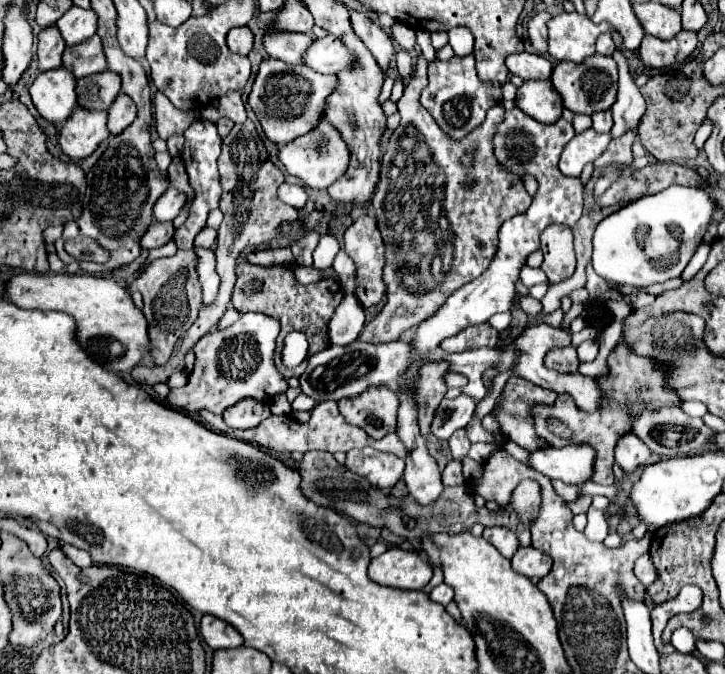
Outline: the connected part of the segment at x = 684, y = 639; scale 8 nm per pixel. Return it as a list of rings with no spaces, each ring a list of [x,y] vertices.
[[[679,627],[671,635],[671,645],[681,653],[693,653],[695,651],[695,637],[693,637],[693,633],[689,629]]]

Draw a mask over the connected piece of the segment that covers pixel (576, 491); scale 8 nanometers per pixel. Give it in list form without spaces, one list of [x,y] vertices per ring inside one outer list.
[[[561,480],[552,481],[556,493],[562,497],[565,502],[571,502],[579,498],[581,487],[563,483]]]

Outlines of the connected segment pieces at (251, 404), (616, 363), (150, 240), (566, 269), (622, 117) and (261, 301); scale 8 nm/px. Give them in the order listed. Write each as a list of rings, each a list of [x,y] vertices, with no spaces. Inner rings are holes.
[[[255,399],[239,401],[237,405],[225,409],[225,413],[223,413],[227,425],[233,427],[233,429],[251,429],[251,427],[257,427],[269,415],[271,415],[269,405],[261,403],[261,401],[255,401]]]
[[[621,337],[617,341],[617,345],[613,347],[613,351],[607,357],[607,365],[609,365],[609,373],[607,375],[599,375],[597,379],[597,387],[601,389],[601,405],[595,413],[585,413],[579,407],[575,407],[575,401],[567,395],[561,393],[557,395],[557,401],[549,407],[545,405],[537,405],[537,409],[533,409],[533,417],[535,417],[535,429],[537,435],[545,437],[553,447],[560,448],[565,446],[567,439],[557,437],[549,431],[547,419],[559,419],[561,423],[565,423],[571,429],[571,441],[589,441],[589,445],[593,445],[597,449],[597,465],[595,465],[595,475],[593,475],[593,483],[601,483],[601,485],[613,485],[615,475],[613,475],[613,449],[619,441],[621,435],[631,433],[633,429],[633,415],[641,409],[661,409],[663,405],[669,407],[679,407],[681,401],[675,395],[675,391],[667,389],[667,381],[663,369],[667,369],[667,365],[661,365],[659,361],[651,361],[649,357],[639,357],[637,353],[633,353],[633,349],[625,343],[625,337]]]
[[[153,221],[147,229],[147,233],[141,237],[141,247],[143,249],[155,249],[155,247],[169,243],[171,237],[173,237],[173,223]]]
[[[551,225],[549,229],[545,229],[541,235],[541,249],[545,253],[543,269],[547,269],[547,277],[551,283],[565,281],[573,275],[575,251],[573,251],[573,233],[569,227]],[[553,269],[557,269],[557,275]]]
[[[615,51],[613,59],[619,65],[619,93],[617,93],[617,101],[611,107],[613,113],[613,129],[611,135],[613,137],[621,137],[627,131],[635,131],[639,127],[639,121],[645,113],[645,99],[639,93],[639,87],[635,85],[631,73],[629,73],[629,65],[627,59],[623,57],[623,53]]]
[[[241,261],[237,265],[237,283],[233,289],[233,297],[231,303],[239,313],[249,313],[249,311],[259,311],[259,313],[267,313],[273,317],[279,317],[281,321],[281,341],[291,333],[291,331],[301,331],[305,333],[307,341],[309,341],[309,357],[315,355],[317,351],[329,347],[329,335],[327,335],[327,323],[331,319],[331,315],[335,313],[337,305],[343,299],[343,291],[341,291],[341,283],[337,279],[321,279],[313,285],[301,285],[295,275],[293,269],[289,265],[269,265],[269,267],[261,267],[261,265],[251,265],[249,261]],[[251,281],[259,281],[261,289],[253,291],[253,293],[245,293],[243,287]]]

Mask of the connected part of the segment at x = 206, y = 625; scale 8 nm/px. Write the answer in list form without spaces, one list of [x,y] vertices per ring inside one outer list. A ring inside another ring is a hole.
[[[203,615],[199,629],[201,629],[205,643],[211,649],[229,649],[229,647],[243,645],[241,633],[233,625],[225,623],[223,619],[217,619],[213,615]]]

